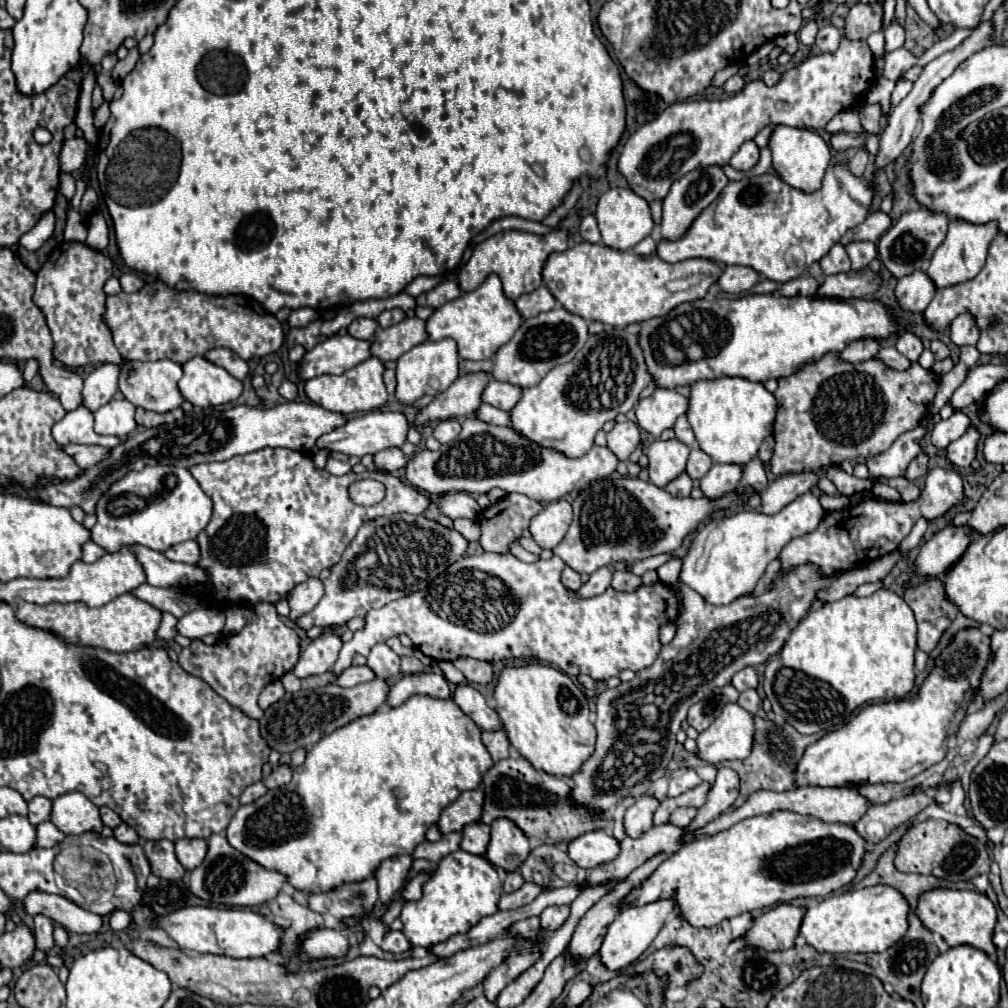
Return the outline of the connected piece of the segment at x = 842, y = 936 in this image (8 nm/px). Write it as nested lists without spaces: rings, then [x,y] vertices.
[[[888,885],[852,889],[842,895],[822,899],[816,907],[806,909],[800,937],[818,953],[878,953],[892,947],[908,929],[908,903]]]

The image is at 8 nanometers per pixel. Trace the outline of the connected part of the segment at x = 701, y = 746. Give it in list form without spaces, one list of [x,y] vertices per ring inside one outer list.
[[[728,703],[720,717],[698,735],[698,755],[710,763],[746,759],[754,743],[754,719],[738,703]]]

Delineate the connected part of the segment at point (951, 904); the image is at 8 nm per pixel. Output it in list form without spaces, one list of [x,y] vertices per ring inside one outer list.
[[[942,887],[930,889],[920,893],[916,915],[926,929],[942,935],[942,939],[950,947],[972,945],[990,957],[996,955],[996,947],[992,943],[992,931],[996,925],[996,909],[986,895],[978,891],[968,891],[968,889],[942,889]]]

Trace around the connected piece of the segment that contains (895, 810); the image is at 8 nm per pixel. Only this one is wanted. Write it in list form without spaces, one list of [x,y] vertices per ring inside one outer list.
[[[916,793],[908,797],[896,797],[884,805],[870,805],[866,815],[858,823],[854,823],[854,829],[866,843],[884,841],[894,827],[920,813],[932,801],[932,797]]]

